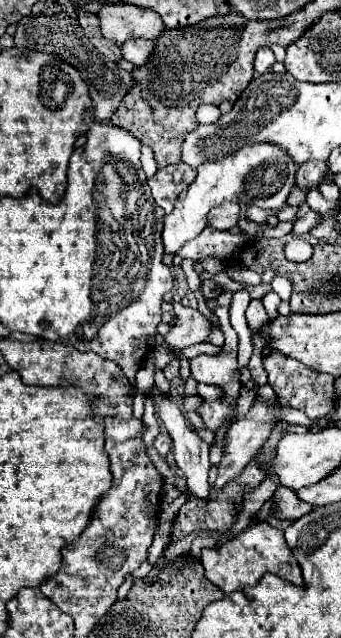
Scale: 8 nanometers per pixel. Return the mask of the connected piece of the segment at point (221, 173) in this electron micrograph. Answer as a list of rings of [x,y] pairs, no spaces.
[[[259,143],[259,145],[245,145],[237,151],[221,157],[205,161],[197,169],[197,179],[177,197],[175,209],[165,217],[165,229],[163,229],[163,243],[165,253],[177,253],[189,239],[195,239],[207,226],[207,213],[221,205],[223,201],[239,201],[239,195],[245,191],[247,185],[247,203],[257,205],[261,209],[281,209],[287,201],[287,195],[291,187],[295,185],[295,173],[297,163],[289,157],[289,153],[273,143]]]

